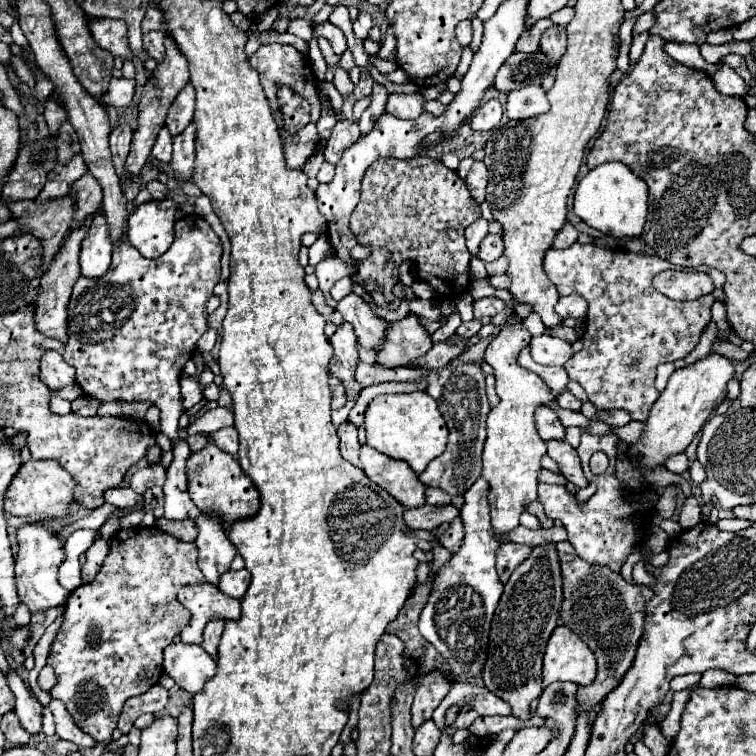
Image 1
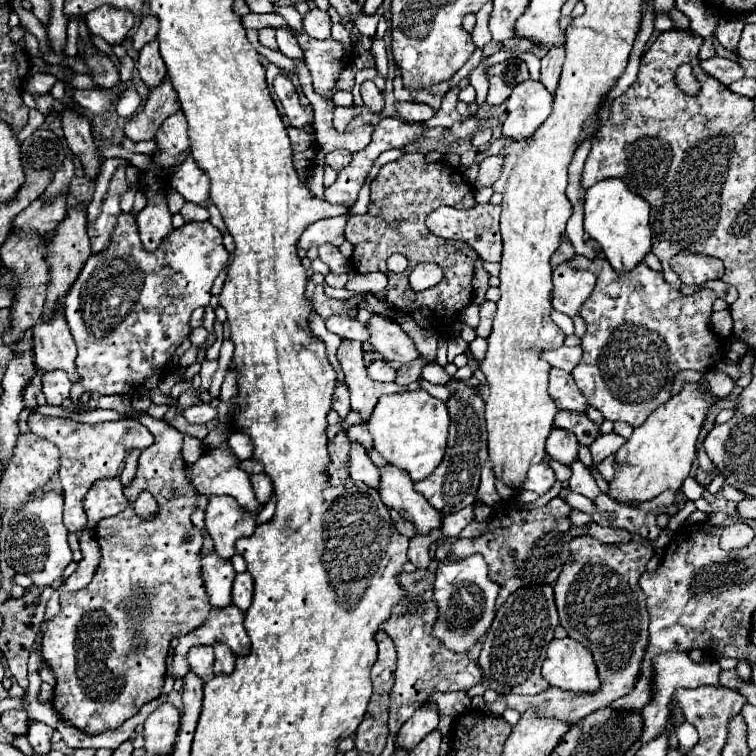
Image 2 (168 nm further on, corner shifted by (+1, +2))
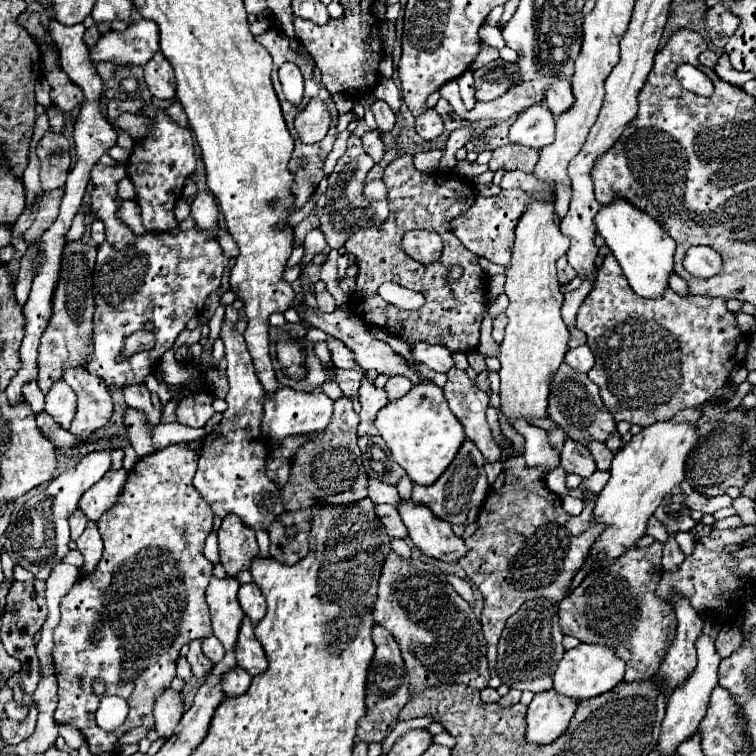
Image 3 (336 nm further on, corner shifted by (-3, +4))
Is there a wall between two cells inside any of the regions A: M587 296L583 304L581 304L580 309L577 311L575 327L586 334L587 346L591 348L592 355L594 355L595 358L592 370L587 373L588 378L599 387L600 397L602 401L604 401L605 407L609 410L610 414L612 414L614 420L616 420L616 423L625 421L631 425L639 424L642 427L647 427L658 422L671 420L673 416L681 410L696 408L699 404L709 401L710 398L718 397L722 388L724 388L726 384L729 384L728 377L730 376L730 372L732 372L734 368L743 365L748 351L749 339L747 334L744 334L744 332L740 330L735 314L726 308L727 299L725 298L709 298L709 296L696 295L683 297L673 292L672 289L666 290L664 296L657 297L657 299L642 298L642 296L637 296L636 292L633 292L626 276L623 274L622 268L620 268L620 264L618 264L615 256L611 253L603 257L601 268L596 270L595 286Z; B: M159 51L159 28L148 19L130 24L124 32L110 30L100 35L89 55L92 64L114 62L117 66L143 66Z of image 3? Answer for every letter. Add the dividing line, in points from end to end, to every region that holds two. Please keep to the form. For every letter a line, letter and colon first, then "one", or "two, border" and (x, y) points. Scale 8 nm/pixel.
A: one
B: one

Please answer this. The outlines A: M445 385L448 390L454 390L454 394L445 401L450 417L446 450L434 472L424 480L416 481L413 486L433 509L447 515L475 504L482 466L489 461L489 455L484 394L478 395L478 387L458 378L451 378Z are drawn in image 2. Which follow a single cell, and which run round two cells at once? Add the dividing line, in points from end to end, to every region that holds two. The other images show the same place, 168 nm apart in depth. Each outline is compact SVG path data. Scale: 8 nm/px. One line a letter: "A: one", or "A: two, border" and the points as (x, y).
A: one

